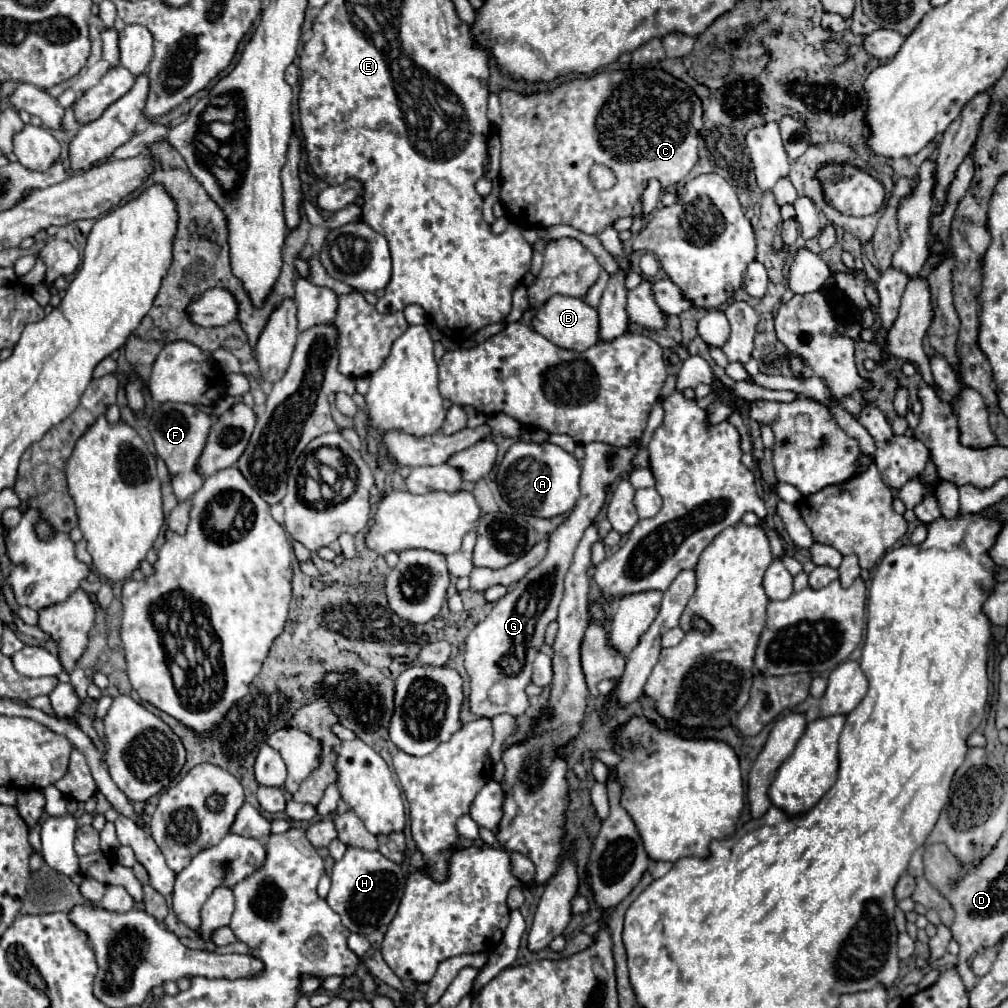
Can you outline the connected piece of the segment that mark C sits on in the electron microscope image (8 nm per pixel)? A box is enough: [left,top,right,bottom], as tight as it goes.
[499,68,703,236]

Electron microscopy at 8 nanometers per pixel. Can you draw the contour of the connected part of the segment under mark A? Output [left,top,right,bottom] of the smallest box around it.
[497,440,581,518]

